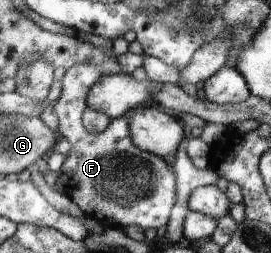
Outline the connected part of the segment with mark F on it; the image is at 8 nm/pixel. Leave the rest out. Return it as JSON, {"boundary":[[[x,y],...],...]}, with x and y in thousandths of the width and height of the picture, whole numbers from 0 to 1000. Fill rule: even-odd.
{"boundary":[[[288,253],[251,269],[232,300],[229,368],[196,435],[214,466],[214,522],[255,553],[262,593],[240,613],[199,747],[262,791],[277,787],[266,794],[384,905],[498,889],[531,913],[542,901],[579,909],[624,877],[624,846],[653,783],[646,680],[601,621],[535,601],[498,573],[469,458],[413,470],[410,490],[369,526],[332,522],[310,498],[314,387],[358,316],[384,300],[365,273],[347,257]]]}

